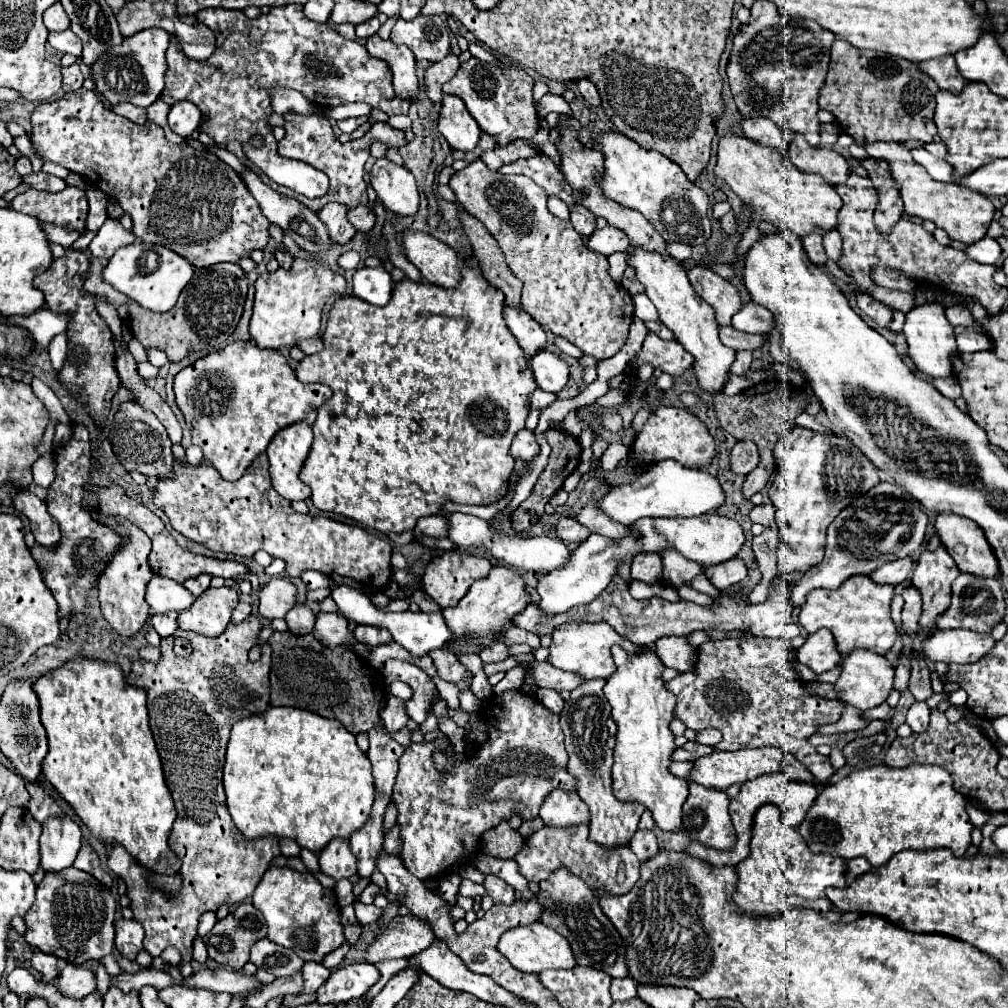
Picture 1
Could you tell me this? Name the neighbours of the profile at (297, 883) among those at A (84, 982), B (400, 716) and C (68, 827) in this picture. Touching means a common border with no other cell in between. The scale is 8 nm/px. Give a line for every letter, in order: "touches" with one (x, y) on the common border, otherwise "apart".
A: apart
B: apart
C: apart

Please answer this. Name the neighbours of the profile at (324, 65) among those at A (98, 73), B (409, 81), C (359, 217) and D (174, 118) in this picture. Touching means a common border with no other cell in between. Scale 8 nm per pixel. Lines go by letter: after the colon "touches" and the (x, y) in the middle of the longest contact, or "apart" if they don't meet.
A: touches (166, 66)
B: touches (390, 71)
C: apart
D: touches (195, 106)

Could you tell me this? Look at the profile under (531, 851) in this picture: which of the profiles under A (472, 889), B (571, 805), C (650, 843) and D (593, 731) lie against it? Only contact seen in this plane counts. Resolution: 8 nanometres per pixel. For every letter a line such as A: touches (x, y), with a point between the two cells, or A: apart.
A: apart
B: touches (566, 826)
C: touches (634, 853)
D: touches (602, 844)

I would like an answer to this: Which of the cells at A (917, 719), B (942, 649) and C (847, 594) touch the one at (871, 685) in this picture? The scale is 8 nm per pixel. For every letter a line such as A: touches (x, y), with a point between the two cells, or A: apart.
A: apart
B: apart
C: touches (864, 649)

